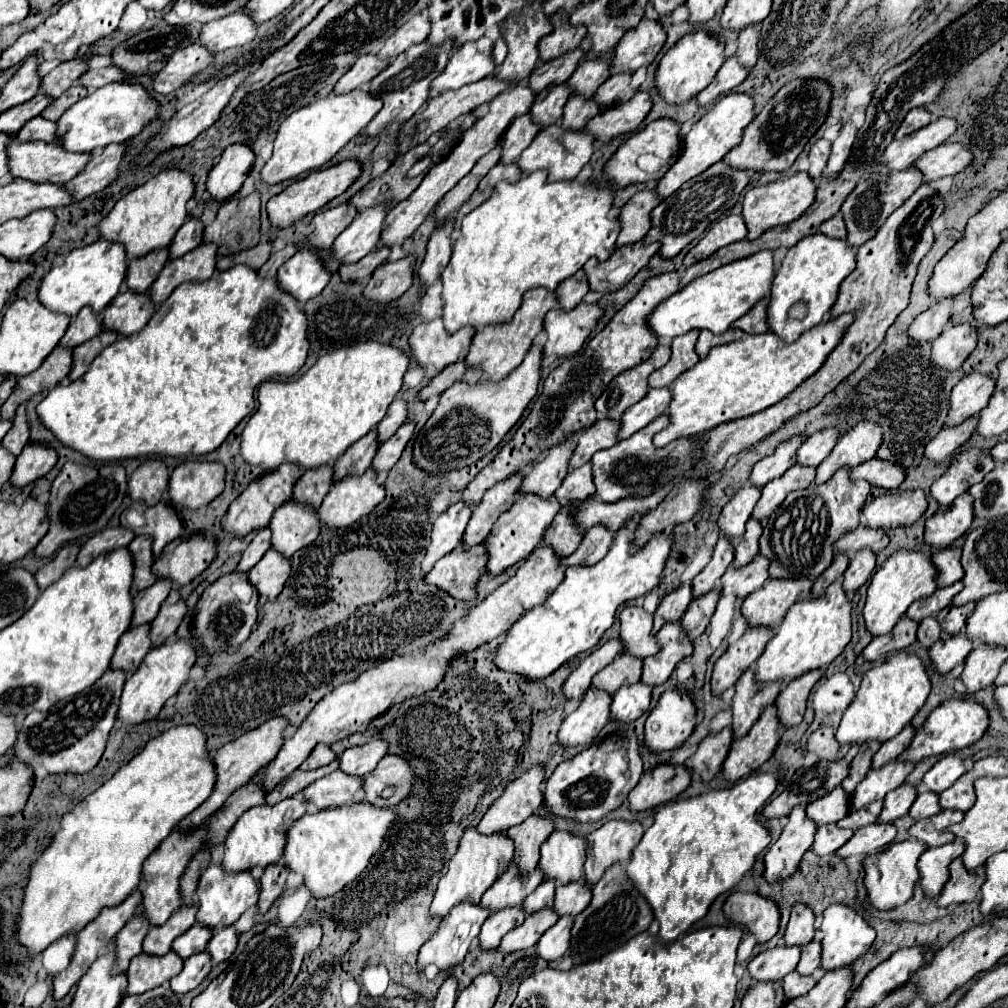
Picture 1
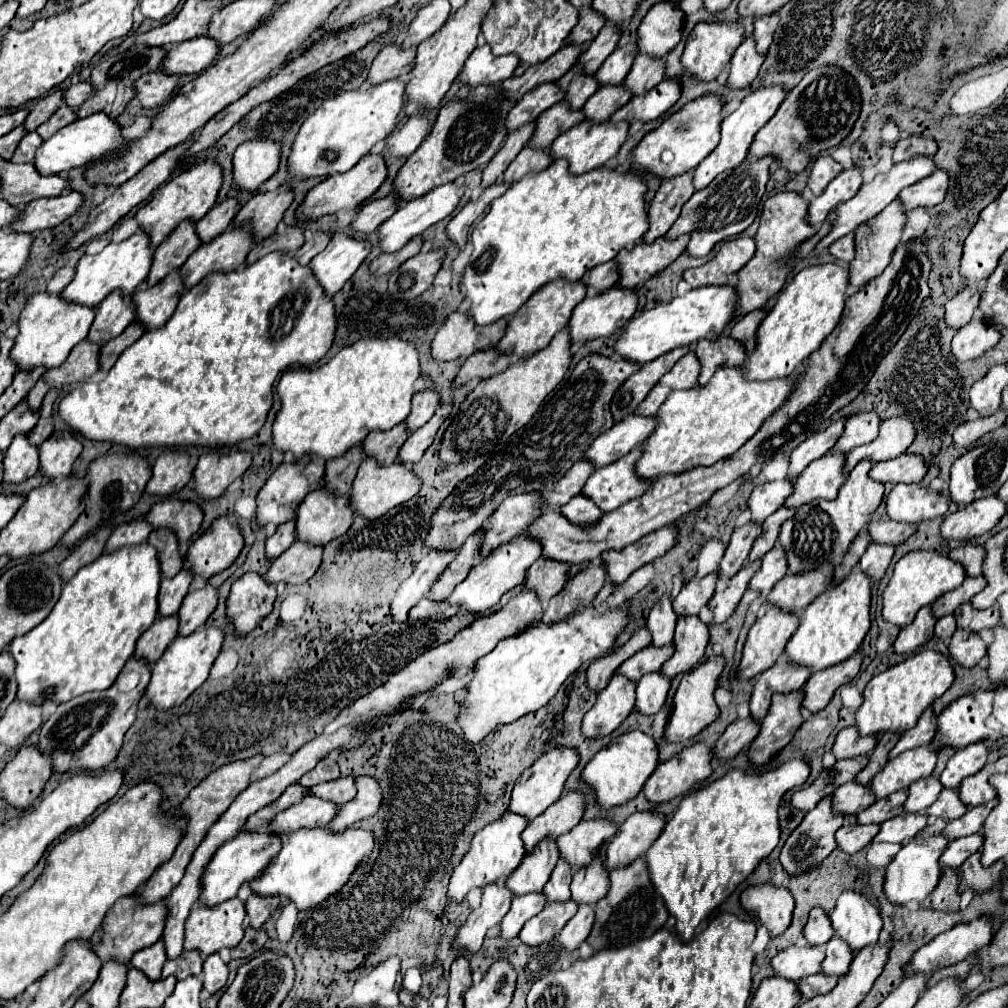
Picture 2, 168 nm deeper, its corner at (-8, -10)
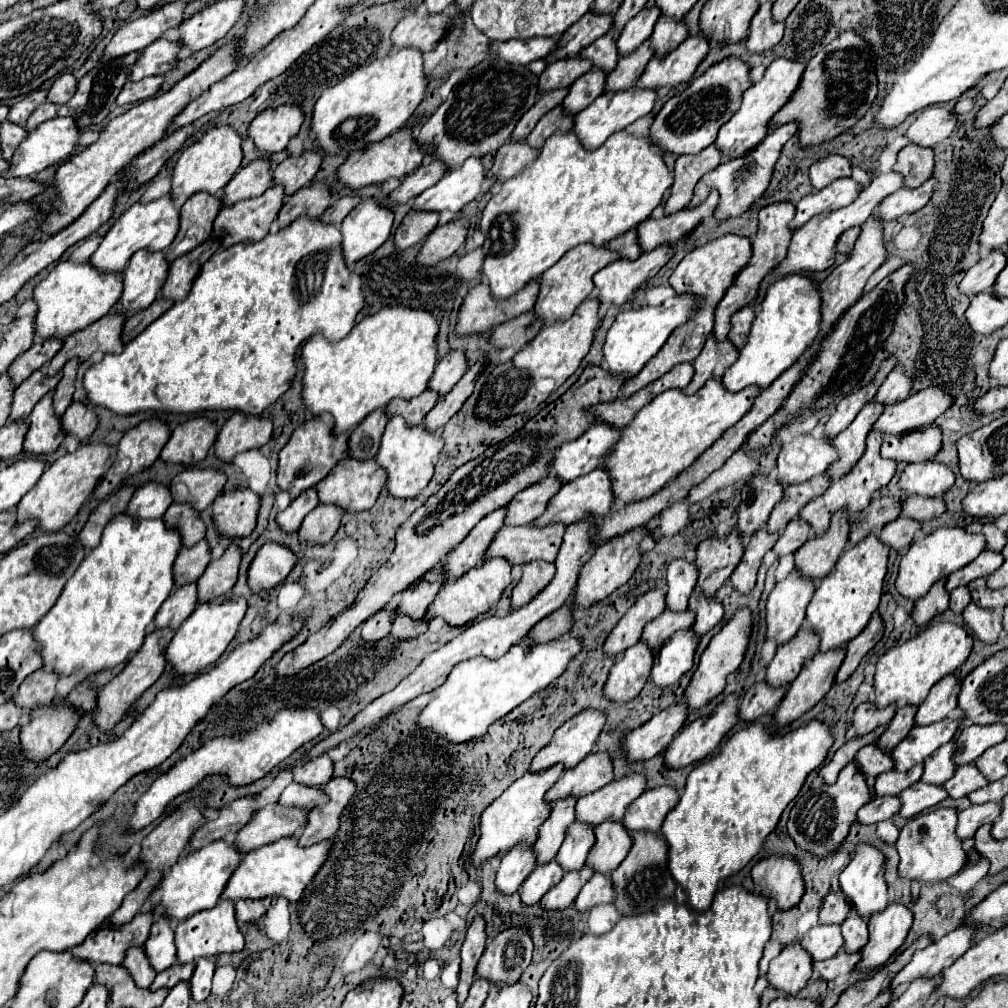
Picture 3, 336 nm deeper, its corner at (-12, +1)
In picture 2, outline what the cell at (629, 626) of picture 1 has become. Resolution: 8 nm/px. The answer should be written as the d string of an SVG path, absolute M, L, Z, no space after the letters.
M664 594L650 610L650 616L646 622L646 626L652 632L654 646L666 646L674 640L676 620L678 620L678 616L674 614L674 608L672 608L672 596Z

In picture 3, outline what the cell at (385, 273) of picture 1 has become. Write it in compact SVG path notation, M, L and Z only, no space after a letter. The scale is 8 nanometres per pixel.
M456 219L442 227L436 227L428 235L428 239L422 243L420 253L416 255L416 265L430 267L430 265L436 265L438 261L450 257L464 243L468 227L470 227L470 223L466 219Z

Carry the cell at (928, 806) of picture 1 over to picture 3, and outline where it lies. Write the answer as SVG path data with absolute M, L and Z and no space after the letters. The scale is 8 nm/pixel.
M962 765L960 769L956 769L952 779L948 779L944 783L944 789L946 789L948 797L960 799L960 797L966 797L968 793L982 789L986 785L988 785L988 781L982 777L982 773L974 765Z

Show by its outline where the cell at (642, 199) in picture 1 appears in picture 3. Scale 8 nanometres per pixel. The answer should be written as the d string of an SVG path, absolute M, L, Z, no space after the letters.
M714 145L706 147L704 151L696 155L678 157L676 167L674 167L674 183L670 187L670 195L664 205L664 213L672 215L676 211L682 211L690 203L692 191L698 179L710 173L720 163L722 163L722 153Z

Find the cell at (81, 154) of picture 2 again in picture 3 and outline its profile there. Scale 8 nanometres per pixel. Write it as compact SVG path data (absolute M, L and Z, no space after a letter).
M54 117L52 121L46 121L44 125L40 125L36 131L32 131L22 145L18 147L18 151L12 157L12 165L10 171L6 173L8 177L16 175L16 177L32 177L34 173L44 171L50 165L58 165L64 163L68 157L72 157L78 149L78 137L80 137L80 129L74 117Z

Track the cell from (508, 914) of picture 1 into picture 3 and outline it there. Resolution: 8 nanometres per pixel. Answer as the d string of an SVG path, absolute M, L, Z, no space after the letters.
M550 861L544 867L536 867L520 887L522 905L524 907L536 905L542 899L542 895L548 889L552 889L556 885L556 881L562 879L562 875L564 875L564 871L560 869L560 865L556 865L556 861Z

